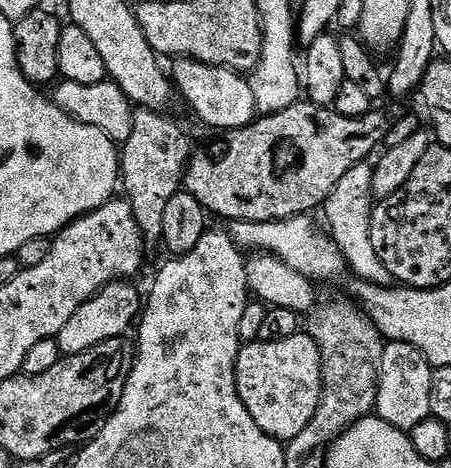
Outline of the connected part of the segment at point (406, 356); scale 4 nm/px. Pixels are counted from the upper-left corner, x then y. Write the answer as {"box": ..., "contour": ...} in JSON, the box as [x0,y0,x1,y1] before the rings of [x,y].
{"box":[375,340,433,430],"contour":[[[393,340],[384,347],[383,360],[377,367],[379,369],[379,389],[375,399],[375,412],[378,416],[385,422],[389,422],[389,426],[397,426],[404,430],[410,430],[413,426],[417,426],[417,422],[425,422],[425,418],[431,415],[429,386],[433,371],[433,365],[425,358],[425,354],[421,350],[417,350],[417,346]]]}

